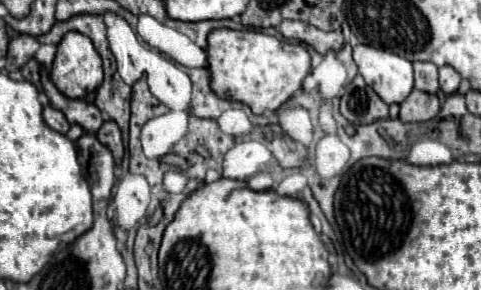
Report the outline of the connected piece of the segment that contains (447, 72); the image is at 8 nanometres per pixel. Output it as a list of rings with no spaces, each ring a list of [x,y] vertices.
[[[445,65],[445,67],[439,69],[439,85],[441,85],[443,93],[447,93],[447,95],[455,93],[457,87],[459,87],[459,83],[461,83],[461,77],[457,75],[457,71],[453,67]]]

